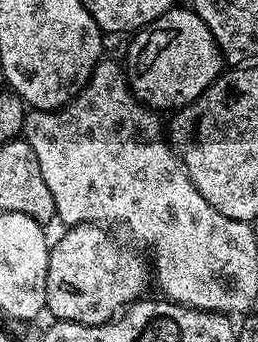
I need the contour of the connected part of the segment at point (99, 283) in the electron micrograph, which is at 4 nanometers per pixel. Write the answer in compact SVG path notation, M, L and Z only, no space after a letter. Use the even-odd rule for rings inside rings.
M93 224L72 226L65 233L58 243L50 246L46 277L46 310L54 313L55 319L99 326L125 310L130 303L143 297L142 289L145 288L146 282L142 279L142 270L138 267L137 260L124 247L117 246L114 242L98 242L100 230Z

